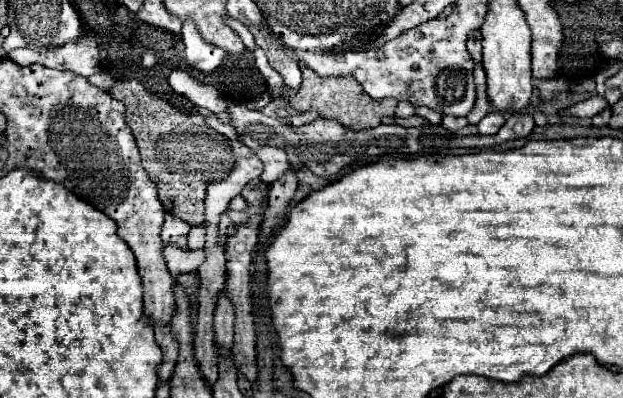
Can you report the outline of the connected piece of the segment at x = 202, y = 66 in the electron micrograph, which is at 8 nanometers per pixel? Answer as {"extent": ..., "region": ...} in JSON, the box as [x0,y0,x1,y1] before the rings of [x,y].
{"extent":[181,21,225,71],"region":[[[185,21],[183,23],[183,31],[181,31],[181,37],[183,37],[183,43],[185,43],[185,53],[187,53],[187,63],[193,67],[193,69],[199,69],[199,71],[213,71],[221,65],[223,57],[225,57],[225,51],[215,47],[215,45],[207,45],[205,39],[201,39],[197,27],[193,25],[193,21]]]}

